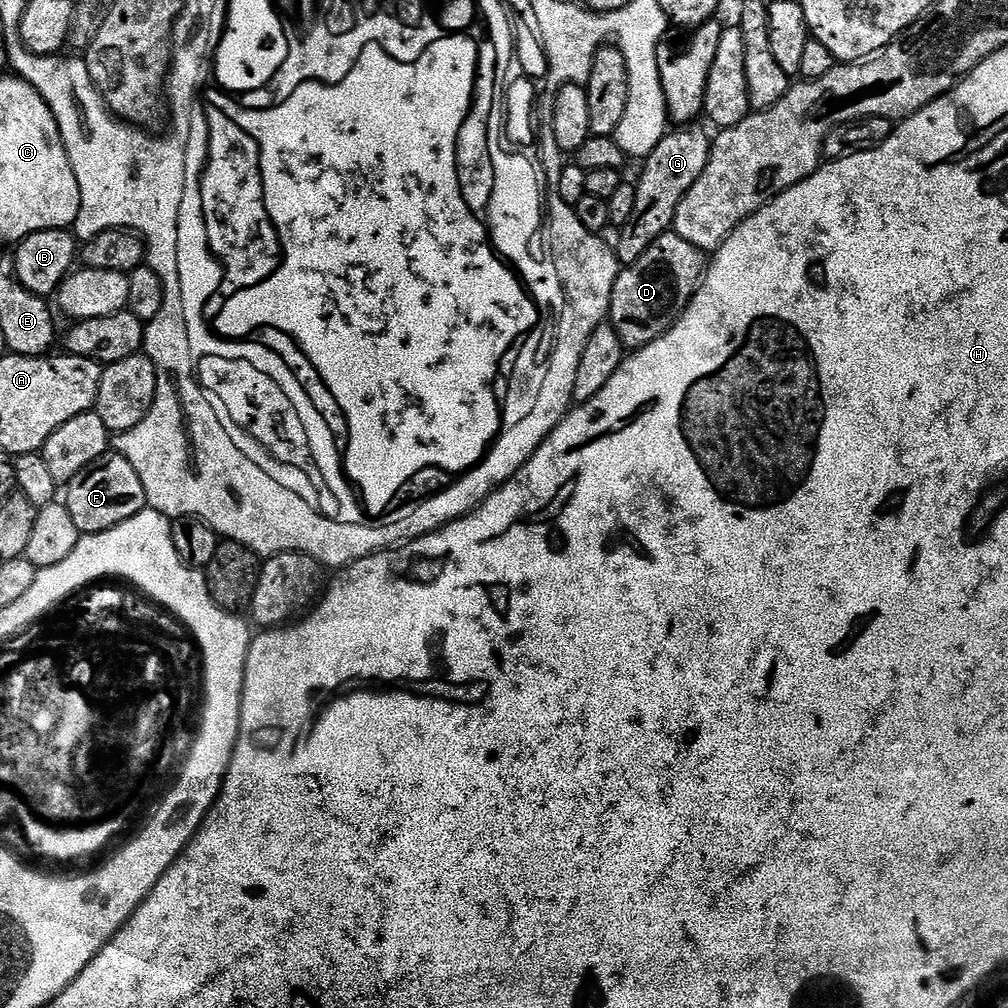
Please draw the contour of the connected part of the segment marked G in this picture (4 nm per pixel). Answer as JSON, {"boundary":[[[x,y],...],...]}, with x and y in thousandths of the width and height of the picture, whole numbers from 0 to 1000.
{"boundary":[[[671,125],[660,131],[657,141],[653,141],[653,145],[649,145],[649,149],[638,160],[639,168],[635,171],[635,179],[630,180],[629,212],[625,212],[625,220],[621,220],[619,225],[614,227],[612,234],[615,235],[609,238],[611,254],[616,263],[622,264],[633,260],[633,256],[637,256],[637,252],[641,252],[641,248],[645,248],[647,241],[667,226],[677,196],[681,196],[685,185],[688,185],[688,181],[692,181],[692,177],[696,177],[696,169],[700,169],[700,161],[704,161],[707,136],[701,135],[696,128],[690,126]]]}

